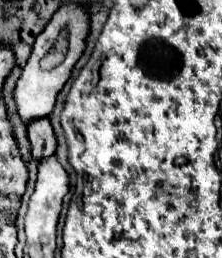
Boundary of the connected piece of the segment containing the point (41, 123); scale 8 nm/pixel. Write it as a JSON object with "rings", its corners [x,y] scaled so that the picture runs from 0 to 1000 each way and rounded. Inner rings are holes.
{"rings":[[[176,457],[122,488],[122,535],[140,550],[140,605],[158,620],[221,612],[248,597],[257,543],[239,527],[239,496],[221,481],[221,457]]]}

